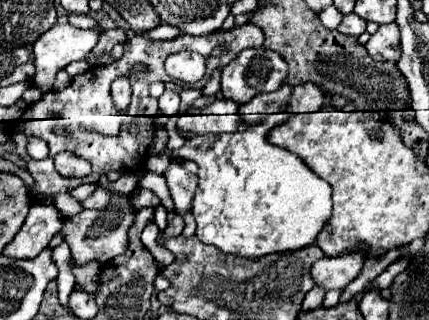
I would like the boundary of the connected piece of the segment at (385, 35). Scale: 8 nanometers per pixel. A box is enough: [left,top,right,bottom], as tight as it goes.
[365,23,401,61]

